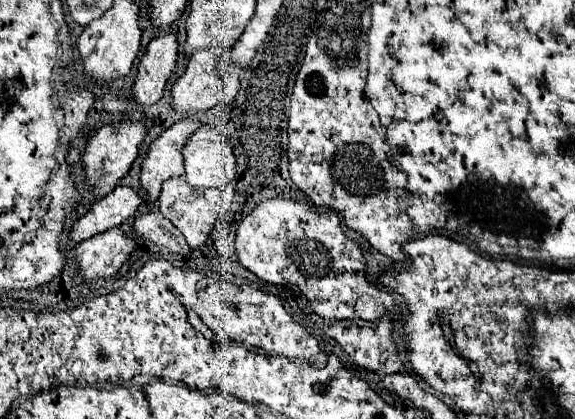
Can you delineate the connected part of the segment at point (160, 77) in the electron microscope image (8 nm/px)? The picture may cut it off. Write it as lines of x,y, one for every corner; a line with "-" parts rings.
175,31
161,33
151,39
145,55
139,63
139,73
133,85
135,101
143,105
153,105
163,97
167,79
177,69
179,43

